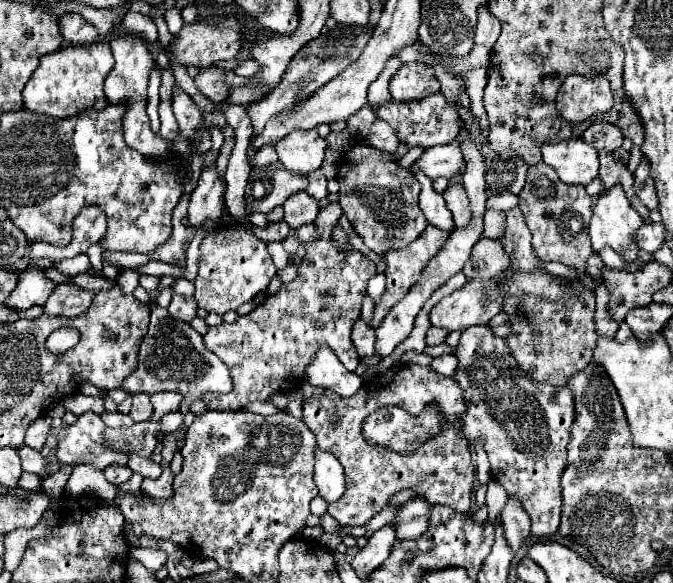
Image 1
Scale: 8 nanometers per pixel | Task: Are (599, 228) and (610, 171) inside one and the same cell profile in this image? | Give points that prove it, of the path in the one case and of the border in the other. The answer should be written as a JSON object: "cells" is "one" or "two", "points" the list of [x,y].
{"cells":"two","points":[[604,192],[610,187],[614,187],[614,185],[621,185],[631,201],[632,207],[638,211],[640,217],[645,222]]}

